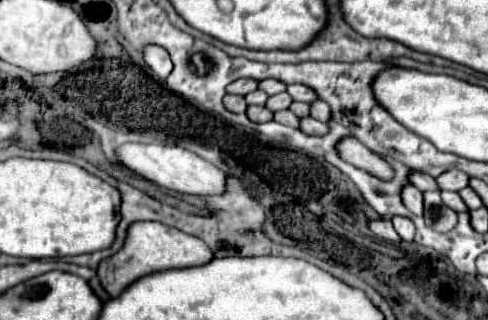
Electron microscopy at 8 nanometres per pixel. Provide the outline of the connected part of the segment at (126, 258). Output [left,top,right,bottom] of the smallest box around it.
[97,221,213,297]

